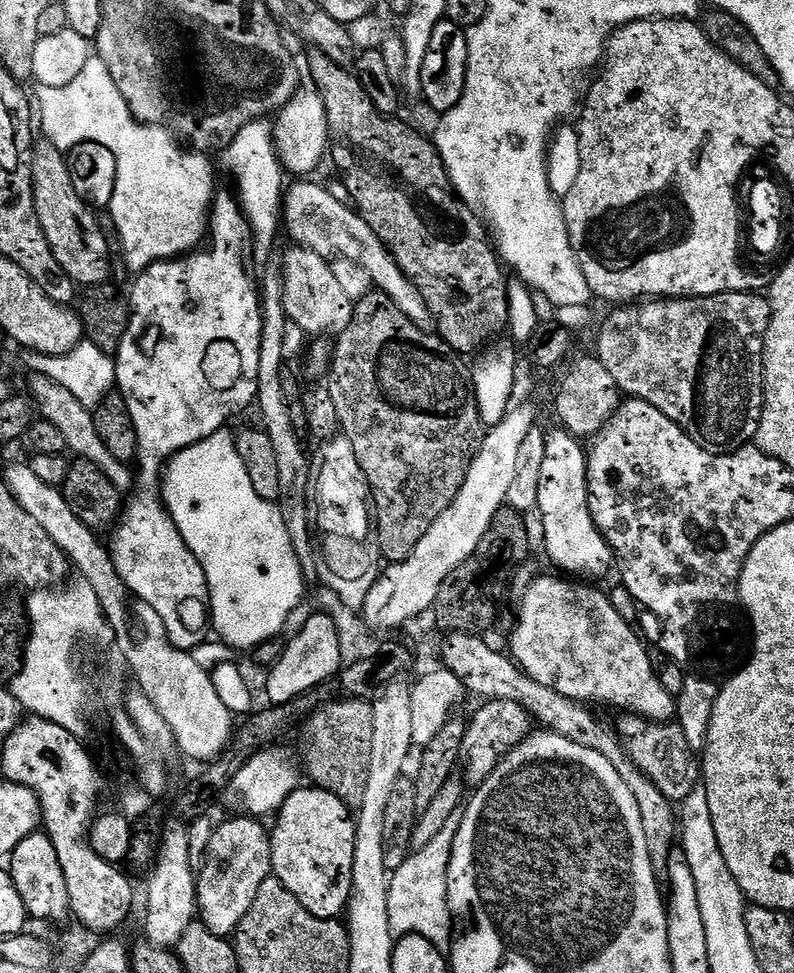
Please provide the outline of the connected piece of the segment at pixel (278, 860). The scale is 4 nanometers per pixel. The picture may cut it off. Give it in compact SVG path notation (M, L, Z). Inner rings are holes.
M301 786L297 788L295 792L290 794L290 798L284 800L284 805L280 807L275 820L276 825L271 825L270 828L270 835L272 838L272 876L275 877L275 879L280 880L282 886L286 886L286 890L290 890L290 894L294 894L294 898L298 898L298 902L302 902L302 906L306 906L306 910L310 910L310 914L314 914L318 918L326 918L327 920L334 920L343 917L345 915L345 908L348 904L348 899L350 898L355 850L356 821L353 813L350 811L349 805L343 804L333 792L328 792L322 787Z

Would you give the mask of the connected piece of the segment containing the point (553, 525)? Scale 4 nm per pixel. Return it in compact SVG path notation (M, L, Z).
M563 430L547 433L538 487L538 515L544 527L544 548L549 558L561 568L561 573L572 578L604 576L614 568L612 548L599 532L588 505L588 468L585 445L577 437Z

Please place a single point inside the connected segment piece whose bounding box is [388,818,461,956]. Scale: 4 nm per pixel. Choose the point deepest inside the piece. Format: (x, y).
(418, 905)

